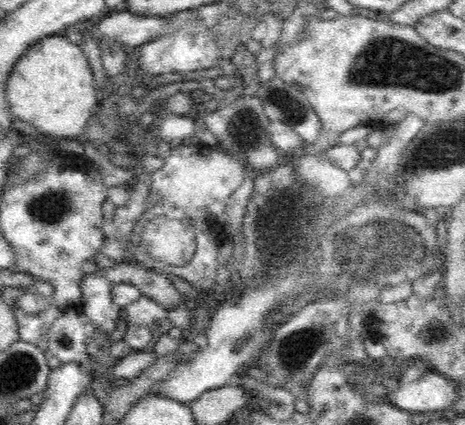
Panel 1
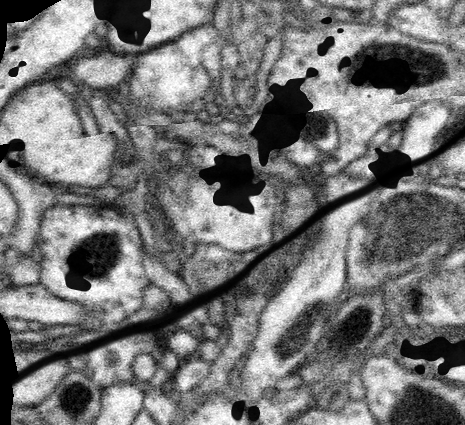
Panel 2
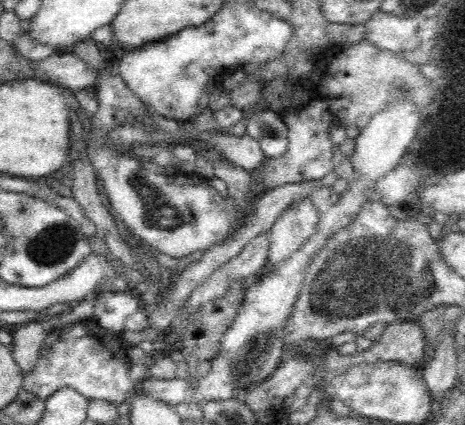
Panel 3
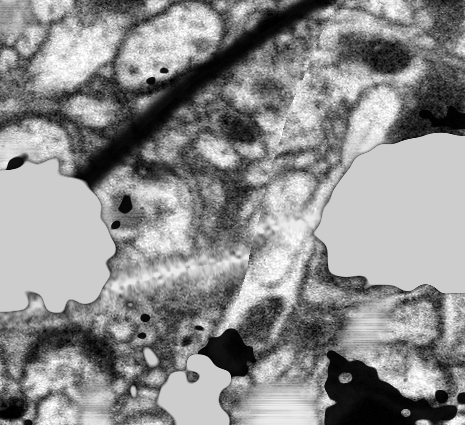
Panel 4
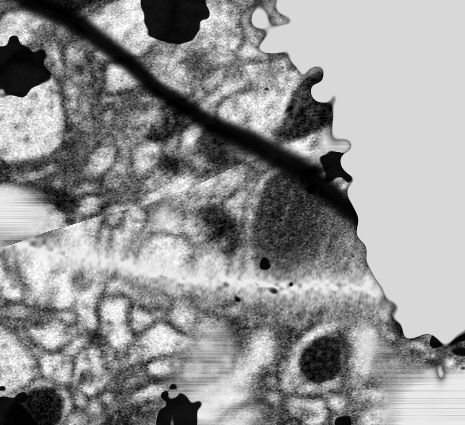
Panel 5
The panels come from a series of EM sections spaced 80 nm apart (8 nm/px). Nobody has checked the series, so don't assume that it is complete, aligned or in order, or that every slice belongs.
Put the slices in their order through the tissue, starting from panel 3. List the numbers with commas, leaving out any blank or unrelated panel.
3, 4, 2, 1, 5

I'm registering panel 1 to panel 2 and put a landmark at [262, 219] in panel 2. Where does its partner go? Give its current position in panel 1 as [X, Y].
[226, 195]

